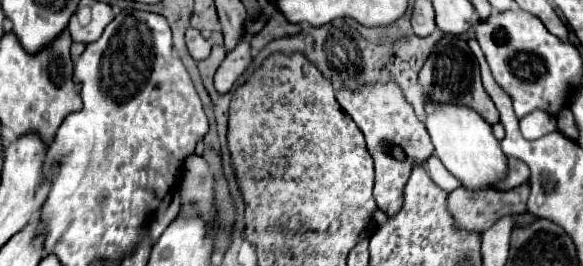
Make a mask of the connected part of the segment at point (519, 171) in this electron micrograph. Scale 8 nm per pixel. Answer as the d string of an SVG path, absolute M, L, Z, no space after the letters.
M510 159L510 165L512 165L512 169L508 171L508 177L504 179L504 185L500 185L500 191L512 189L512 187L528 181L528 177L530 177L530 169L528 169L528 165L524 161Z

